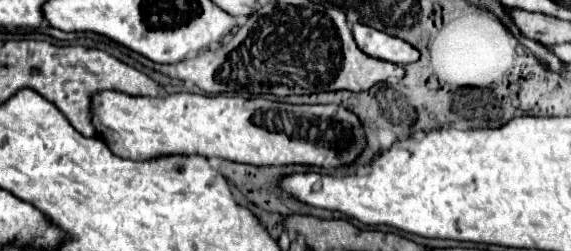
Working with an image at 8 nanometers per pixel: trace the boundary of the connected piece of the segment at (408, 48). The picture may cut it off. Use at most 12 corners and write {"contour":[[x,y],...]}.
{"contour":[[353,24],[367,56],[405,66],[419,52],[405,40]]}

